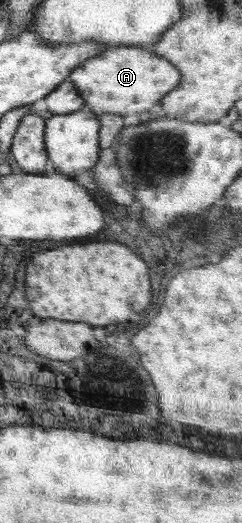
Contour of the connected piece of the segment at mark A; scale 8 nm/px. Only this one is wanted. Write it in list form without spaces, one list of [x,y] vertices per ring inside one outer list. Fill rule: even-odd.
[[[113,46],[85,60],[68,77],[92,113],[125,116],[150,111],[166,92],[179,86],[181,72],[163,56],[148,52],[141,46]]]

